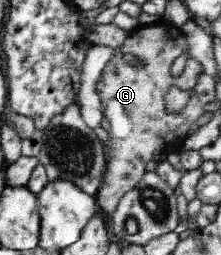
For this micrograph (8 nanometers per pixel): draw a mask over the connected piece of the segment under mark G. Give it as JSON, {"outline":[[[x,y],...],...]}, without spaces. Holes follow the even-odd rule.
{"outline":[[[173,24],[141,25],[129,33],[124,45],[114,51],[113,59],[102,71],[96,87],[104,110],[101,127],[108,131],[112,146],[108,147],[106,173],[95,197],[102,212],[109,216],[116,211],[126,193],[140,183],[147,172],[145,165],[154,152],[160,149],[167,153],[181,151],[190,141],[191,125],[203,115],[204,103],[196,94],[196,83],[200,75],[205,74],[202,63],[188,58],[183,73],[176,77],[172,75],[172,65],[187,51],[183,32]],[[125,54],[134,56],[136,63],[125,61]],[[173,85],[190,92],[182,113],[168,113],[164,107],[164,95]]]}

